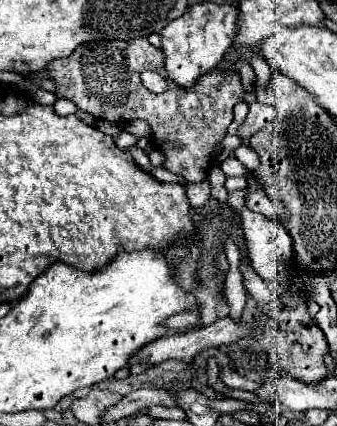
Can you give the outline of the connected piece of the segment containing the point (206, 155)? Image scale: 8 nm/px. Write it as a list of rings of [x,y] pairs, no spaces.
[[[143,36],[131,42],[103,40],[79,46],[69,58],[51,62],[47,70],[55,74],[57,96],[75,102],[81,110],[95,118],[117,124],[145,120],[153,130],[153,144],[165,154],[163,168],[183,176],[187,182],[201,182],[213,162],[213,148],[223,140],[227,126],[233,120],[233,106],[243,100],[243,86],[239,74],[223,78],[223,72],[213,70],[207,78],[199,78],[195,90],[179,90],[167,80],[163,94],[151,94],[139,80],[143,70],[163,74],[163,52]]]

